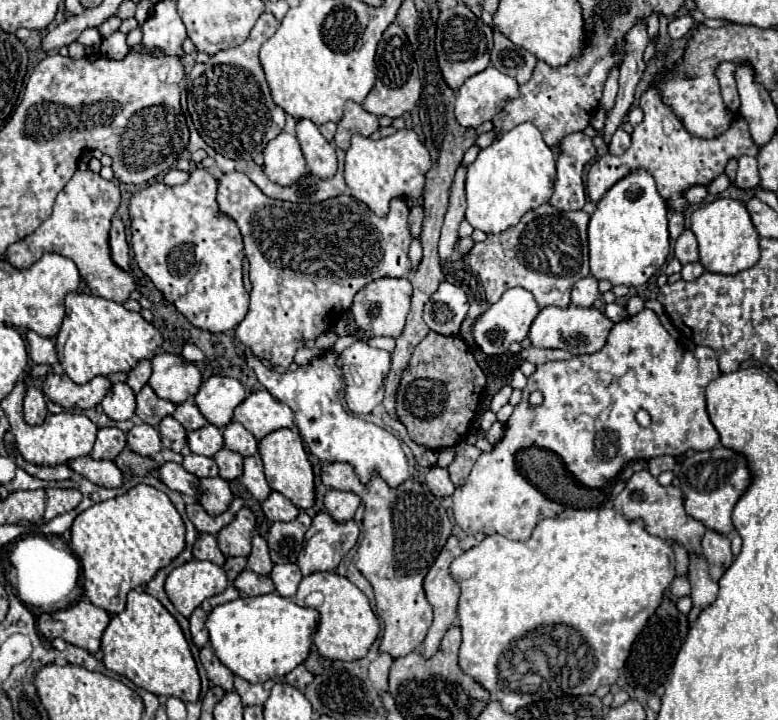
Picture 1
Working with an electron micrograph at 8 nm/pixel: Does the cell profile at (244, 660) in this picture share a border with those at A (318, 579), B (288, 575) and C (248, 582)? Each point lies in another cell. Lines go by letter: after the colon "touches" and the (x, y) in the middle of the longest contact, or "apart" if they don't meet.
A: touches (316, 626)
B: touches (282, 595)
C: touches (257, 594)

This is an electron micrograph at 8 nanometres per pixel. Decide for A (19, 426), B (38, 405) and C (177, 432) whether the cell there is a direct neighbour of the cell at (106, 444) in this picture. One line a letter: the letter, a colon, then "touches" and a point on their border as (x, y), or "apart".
A: touches (94, 441)
B: apart
C: apart

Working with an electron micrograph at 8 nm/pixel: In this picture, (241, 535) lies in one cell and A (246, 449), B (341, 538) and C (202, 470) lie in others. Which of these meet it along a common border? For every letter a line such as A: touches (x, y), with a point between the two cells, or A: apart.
A: apart
B: apart
C: apart

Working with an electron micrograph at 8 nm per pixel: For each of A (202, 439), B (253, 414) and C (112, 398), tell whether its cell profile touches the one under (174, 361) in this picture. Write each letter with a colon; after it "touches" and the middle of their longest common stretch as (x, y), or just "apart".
A: apart
B: apart
C: apart

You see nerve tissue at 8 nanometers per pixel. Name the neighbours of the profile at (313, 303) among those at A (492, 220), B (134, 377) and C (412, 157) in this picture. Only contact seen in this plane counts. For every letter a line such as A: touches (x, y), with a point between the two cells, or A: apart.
A: apart
B: apart
C: touches (370, 208)

